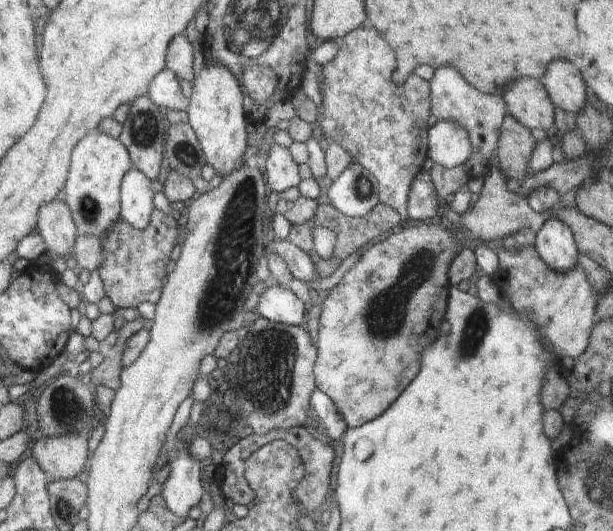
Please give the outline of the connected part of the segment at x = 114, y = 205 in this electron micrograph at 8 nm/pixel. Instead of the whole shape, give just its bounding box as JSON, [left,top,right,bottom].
[65,132,132,240]

